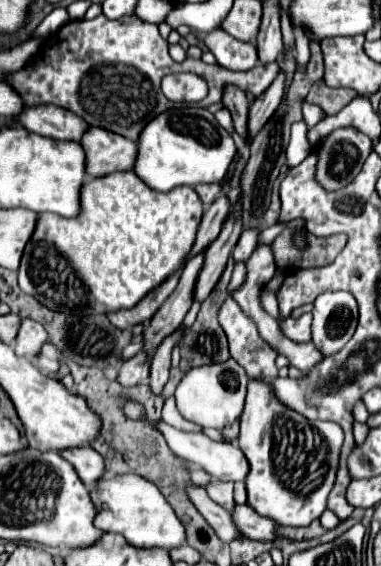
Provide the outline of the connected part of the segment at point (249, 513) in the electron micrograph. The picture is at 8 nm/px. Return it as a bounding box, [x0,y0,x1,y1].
[232,502,280,542]

